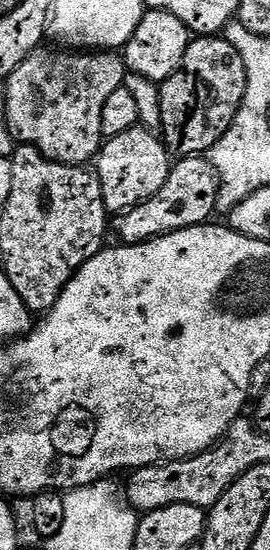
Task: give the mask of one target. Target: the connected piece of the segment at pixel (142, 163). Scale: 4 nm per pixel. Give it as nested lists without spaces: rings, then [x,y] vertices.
[[[144,126],[133,127],[128,133],[106,139],[96,156],[96,170],[107,212],[131,211],[136,205],[148,201],[148,197],[156,197],[164,181],[168,181],[171,166],[172,155],[166,150],[165,142]]]

